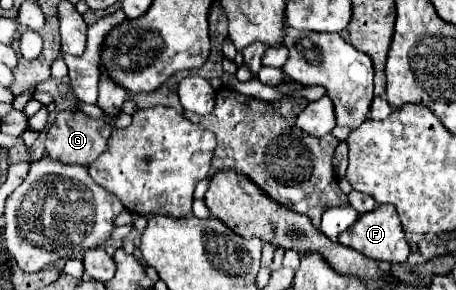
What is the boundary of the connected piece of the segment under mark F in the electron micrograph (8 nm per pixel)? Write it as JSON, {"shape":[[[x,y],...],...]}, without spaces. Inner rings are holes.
{"shape":[[[380,205],[370,213],[364,213],[356,219],[354,225],[350,225],[346,231],[340,233],[338,241],[346,247],[352,247],[354,251],[360,251],[364,257],[374,261],[386,261],[386,263],[404,263],[410,255],[410,247],[404,239],[402,223],[392,205]]]}

